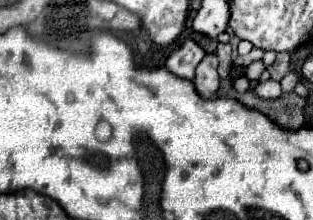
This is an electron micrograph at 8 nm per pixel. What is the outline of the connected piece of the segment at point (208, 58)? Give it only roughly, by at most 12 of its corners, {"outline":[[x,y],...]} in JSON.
{"outline":[[216,54],[196,68],[194,86],[202,98],[214,98],[220,86]]}

